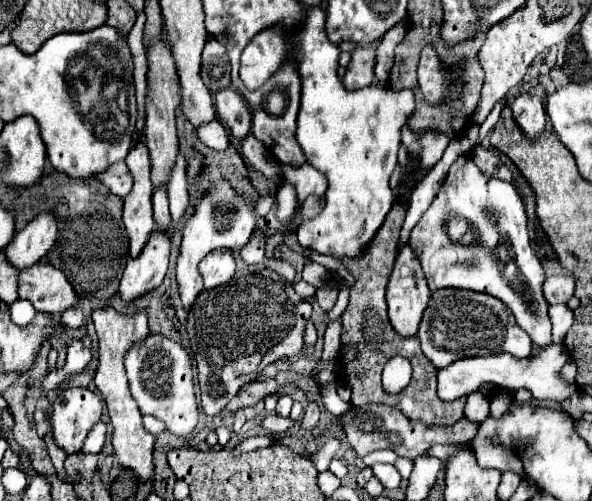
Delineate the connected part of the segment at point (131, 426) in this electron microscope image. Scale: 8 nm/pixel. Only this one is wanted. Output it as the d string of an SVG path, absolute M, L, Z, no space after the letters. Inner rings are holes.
M105 307L99 311L93 311L93 325L97 331L97 339L99 339L99 369L95 373L95 387L107 403L107 411L109 411L109 419L111 419L111 427L113 427L115 455L125 469L131 469L139 477L139 481L153 483L153 477L155 477L155 465L153 465L155 437L143 429L141 413L139 413L139 407L135 405L135 399L129 393L129 383L127 383L127 375L125 375L125 367L123 367L123 359L125 359L127 351L133 345L145 341L145 337L149 335L147 313L139 311L137 315L127 317L127 315L117 313L111 307Z

